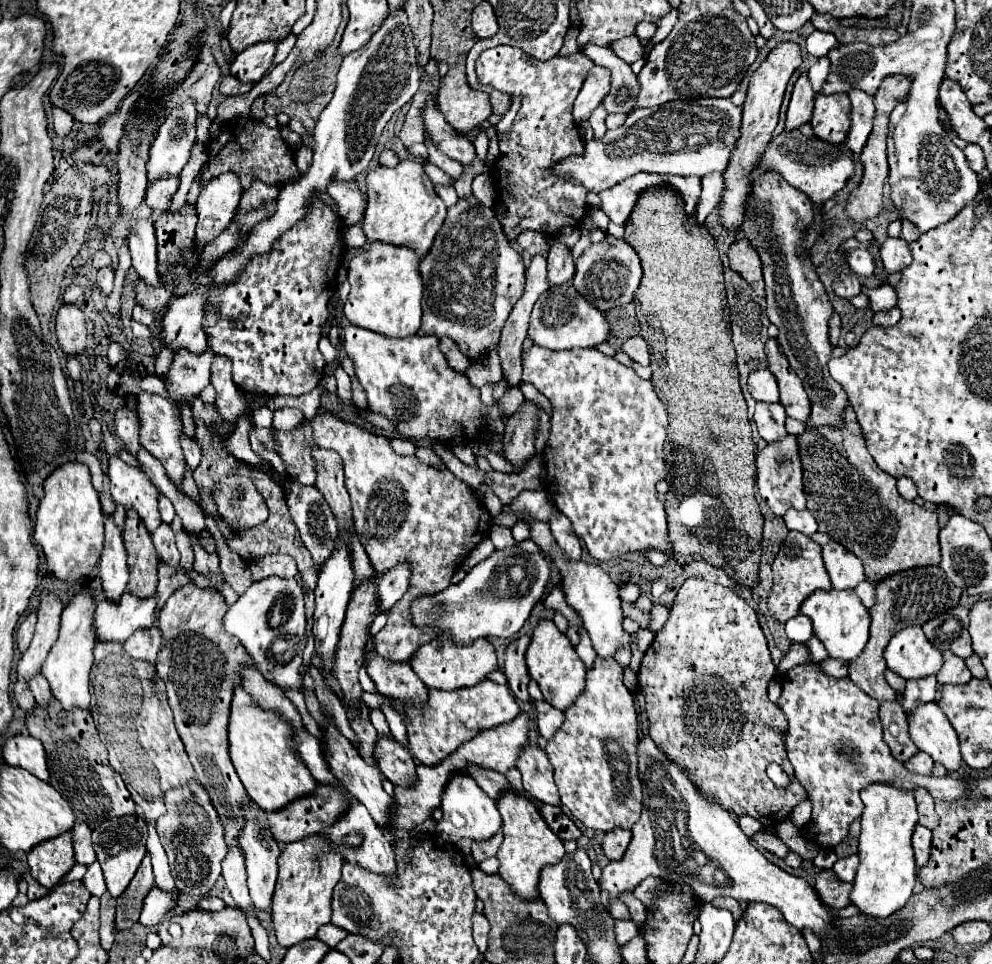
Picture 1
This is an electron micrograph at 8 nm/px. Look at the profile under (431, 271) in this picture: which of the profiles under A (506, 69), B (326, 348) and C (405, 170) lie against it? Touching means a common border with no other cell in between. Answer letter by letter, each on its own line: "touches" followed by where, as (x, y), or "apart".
A: touches (504, 232)
B: apart
C: touches (437, 232)

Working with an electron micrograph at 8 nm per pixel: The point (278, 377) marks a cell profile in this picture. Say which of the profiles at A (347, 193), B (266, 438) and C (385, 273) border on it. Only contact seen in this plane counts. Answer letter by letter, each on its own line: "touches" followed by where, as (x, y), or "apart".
A: touches (339, 217)
B: apart
C: touches (343, 253)

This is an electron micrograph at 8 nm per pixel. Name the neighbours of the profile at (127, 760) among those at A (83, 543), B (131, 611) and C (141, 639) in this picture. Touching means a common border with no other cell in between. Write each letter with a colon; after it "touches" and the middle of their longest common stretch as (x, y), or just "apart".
A: apart
B: touches (110, 640)
C: touches (135, 657)

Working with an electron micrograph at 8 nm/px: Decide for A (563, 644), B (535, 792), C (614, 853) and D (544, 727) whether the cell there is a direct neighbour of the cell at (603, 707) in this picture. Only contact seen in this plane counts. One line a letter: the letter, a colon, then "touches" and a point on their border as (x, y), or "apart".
A: touches (580, 694)
B: touches (553, 775)
C: touches (618, 827)
D: touches (559, 727)

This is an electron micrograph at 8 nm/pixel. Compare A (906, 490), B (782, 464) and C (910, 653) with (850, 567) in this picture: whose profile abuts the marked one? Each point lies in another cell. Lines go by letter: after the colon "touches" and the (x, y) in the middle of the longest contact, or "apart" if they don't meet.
A: apart
B: apart
C: apart

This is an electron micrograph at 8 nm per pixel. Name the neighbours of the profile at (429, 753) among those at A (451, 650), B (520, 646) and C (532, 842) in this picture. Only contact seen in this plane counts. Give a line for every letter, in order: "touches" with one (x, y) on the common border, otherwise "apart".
A: touches (457, 687)
B: touches (511, 691)
C: apart

